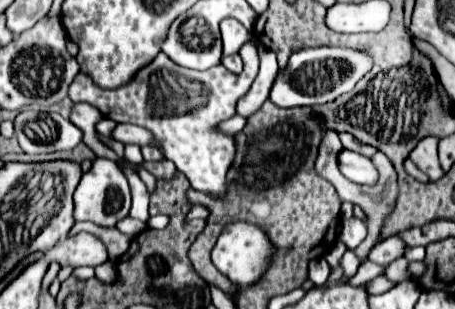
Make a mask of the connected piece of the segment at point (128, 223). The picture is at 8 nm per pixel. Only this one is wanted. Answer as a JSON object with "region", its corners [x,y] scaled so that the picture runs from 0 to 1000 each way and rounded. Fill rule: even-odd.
{"region":[[[277,702],[277,709],[259,715],[259,728],[255,728],[255,741],[264,754],[273,754],[273,761],[303,761],[308,748],[316,748],[316,735],[321,735],[316,722],[308,722],[308,715],[290,709],[290,702]]]}

